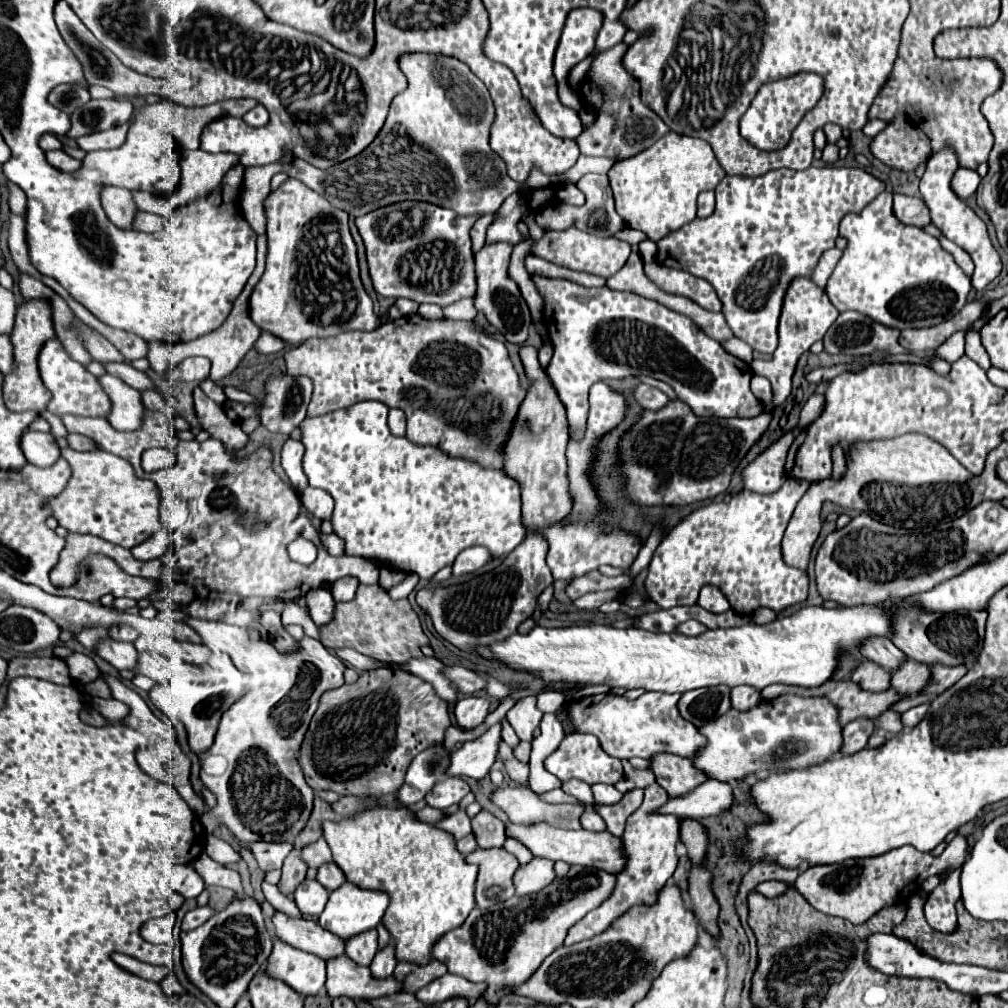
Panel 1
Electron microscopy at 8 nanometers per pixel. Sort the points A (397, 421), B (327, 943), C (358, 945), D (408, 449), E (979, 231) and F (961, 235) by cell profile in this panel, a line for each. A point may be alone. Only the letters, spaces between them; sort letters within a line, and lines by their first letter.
A
B
C
D
E F

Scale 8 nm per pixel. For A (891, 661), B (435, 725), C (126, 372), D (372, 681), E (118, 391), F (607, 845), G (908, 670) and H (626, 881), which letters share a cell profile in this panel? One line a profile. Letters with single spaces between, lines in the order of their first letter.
A
B D
C
E
F
G
H

